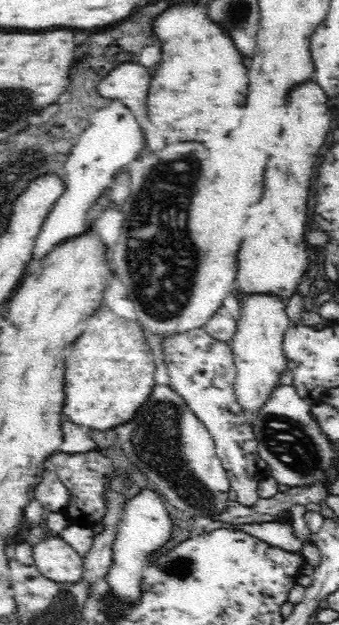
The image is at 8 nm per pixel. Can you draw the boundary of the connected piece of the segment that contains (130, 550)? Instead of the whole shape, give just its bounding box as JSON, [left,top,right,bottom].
[104,487,171,606]

